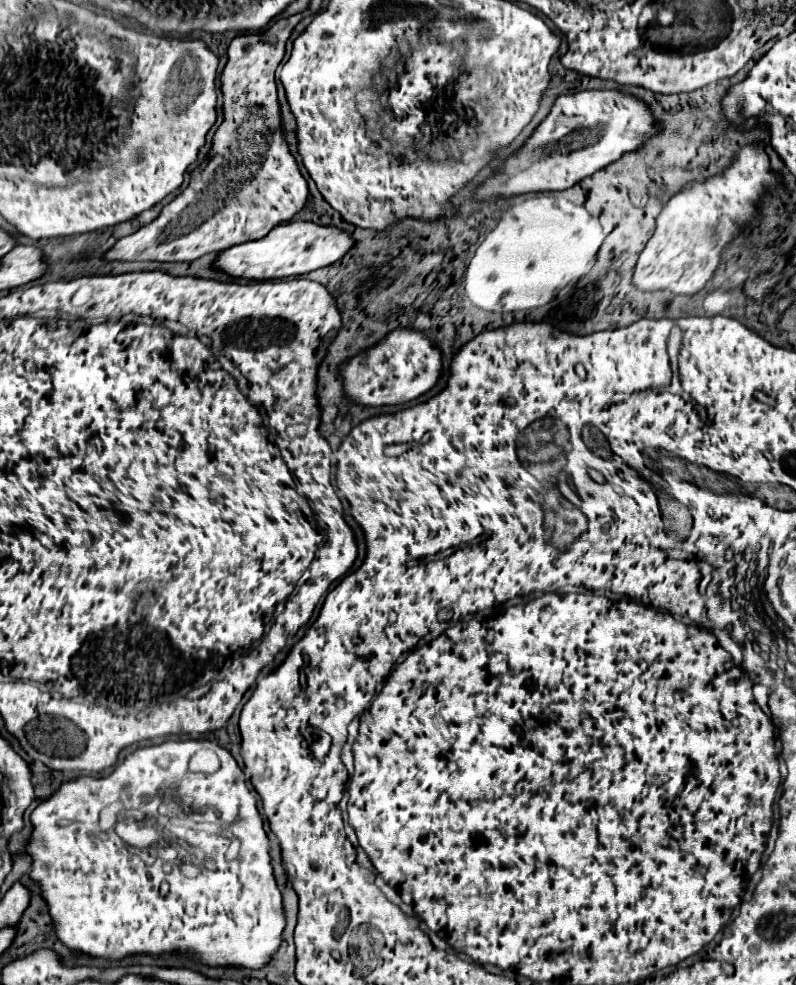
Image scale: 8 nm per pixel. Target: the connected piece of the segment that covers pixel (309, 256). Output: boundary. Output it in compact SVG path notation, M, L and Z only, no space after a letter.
M290 221L274 227L266 237L234 245L218 255L216 267L232 277L246 277L256 281L286 279L296 275L306 275L320 267L328 267L340 261L350 249L354 249L354 239L344 229L336 225L318 225L312 221Z

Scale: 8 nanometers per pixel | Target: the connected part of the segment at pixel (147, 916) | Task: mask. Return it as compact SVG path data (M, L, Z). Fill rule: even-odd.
M188 739L138 749L108 777L80 777L64 783L50 799L32 811L30 819L34 825L32 839L26 847L32 855L30 877L40 883L58 939L70 949L108 959L122 959L128 953L142 951L158 955L162 951L180 949L196 953L208 965L242 965L248 969L264 967L276 953L286 921L282 913L282 895L272 875L268 837L256 809L256 799L246 787L244 771L231 753L219 744ZM116 801L123 805L119 815L128 814L138 822L155 819L165 833L182 838L189 848L209 854L205 859L213 859L216 869L202 869L196 877L186 877L178 867L164 873L162 861L148 865L140 853L116 833L100 831L98 811ZM170 813L177 821L168 822ZM164 881L168 883L166 893L160 891Z

